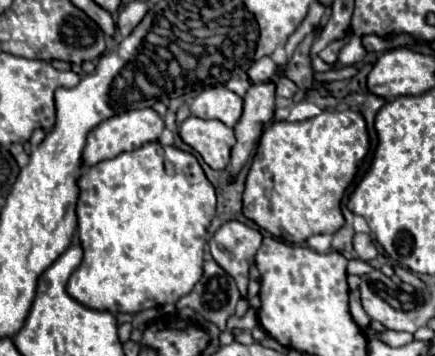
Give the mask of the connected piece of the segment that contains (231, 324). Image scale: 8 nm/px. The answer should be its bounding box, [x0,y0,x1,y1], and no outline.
[227,308,258,331]

